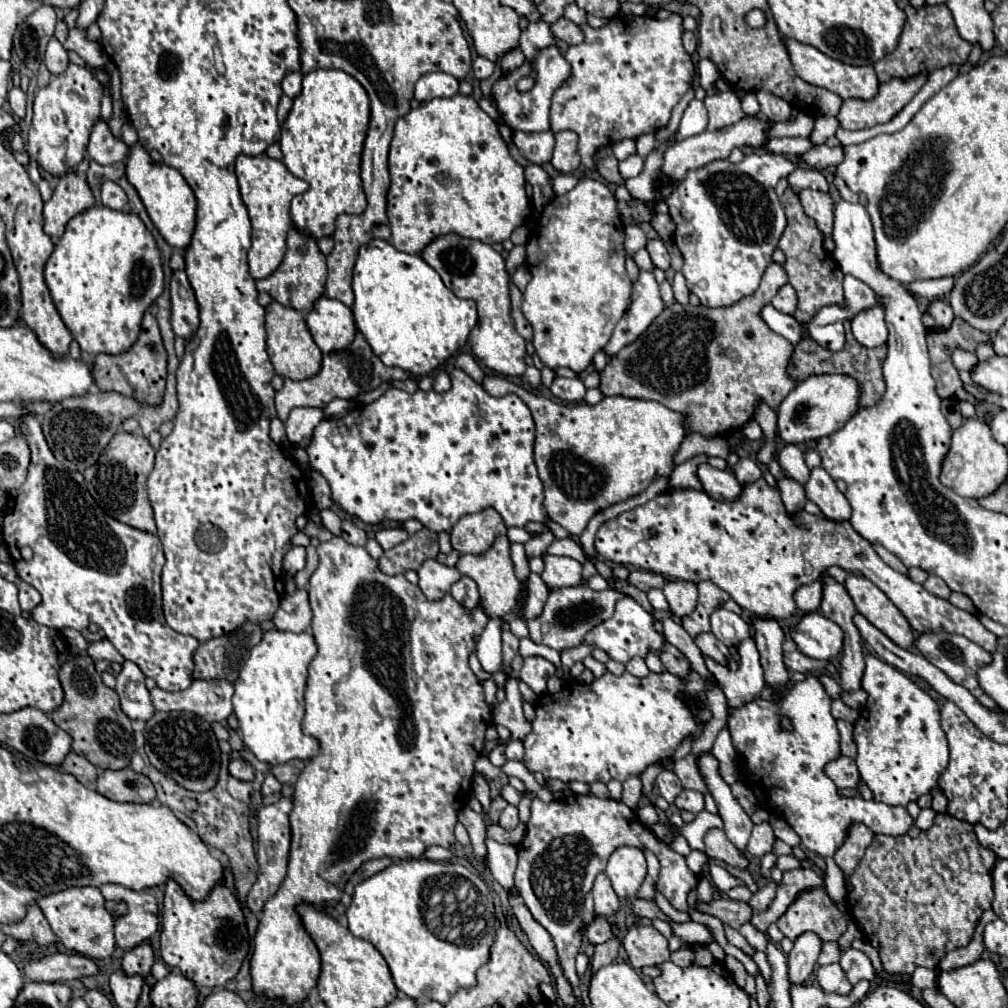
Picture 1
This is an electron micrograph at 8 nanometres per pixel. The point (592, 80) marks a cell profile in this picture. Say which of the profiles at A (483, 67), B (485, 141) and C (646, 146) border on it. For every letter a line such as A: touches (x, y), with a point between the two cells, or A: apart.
A: apart
B: apart
C: touches (645, 133)

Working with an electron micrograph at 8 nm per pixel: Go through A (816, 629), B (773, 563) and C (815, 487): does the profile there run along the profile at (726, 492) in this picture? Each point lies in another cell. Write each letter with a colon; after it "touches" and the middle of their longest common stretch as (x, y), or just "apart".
A: apart
B: touches (722, 500)
C: apart

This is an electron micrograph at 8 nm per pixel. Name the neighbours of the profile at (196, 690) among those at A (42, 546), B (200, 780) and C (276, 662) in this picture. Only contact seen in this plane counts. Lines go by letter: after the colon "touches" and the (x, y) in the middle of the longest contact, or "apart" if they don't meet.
A: touches (176, 690)
B: touches (186, 710)
C: touches (231, 698)

